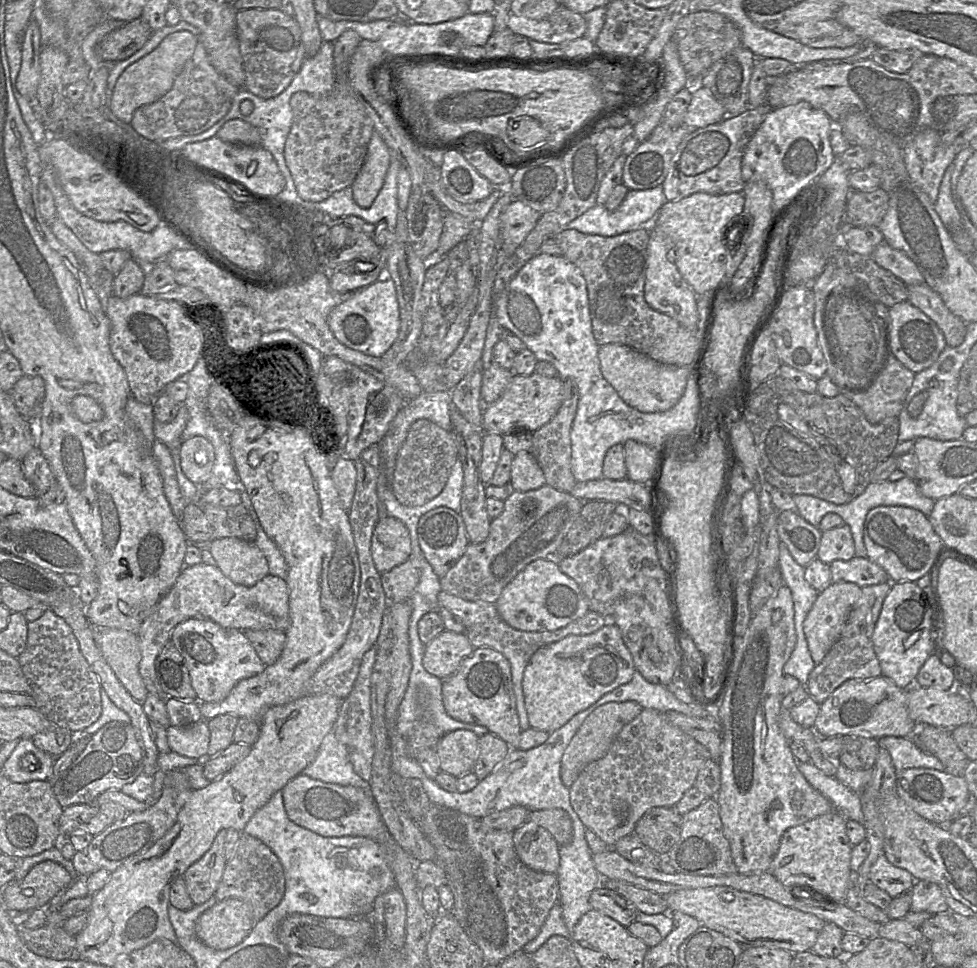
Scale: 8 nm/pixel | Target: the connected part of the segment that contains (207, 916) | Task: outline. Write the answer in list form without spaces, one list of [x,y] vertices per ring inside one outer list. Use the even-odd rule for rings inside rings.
[[[229,898],[217,901],[198,918],[195,932],[200,941],[215,950],[227,950],[240,944],[255,925],[250,906]]]

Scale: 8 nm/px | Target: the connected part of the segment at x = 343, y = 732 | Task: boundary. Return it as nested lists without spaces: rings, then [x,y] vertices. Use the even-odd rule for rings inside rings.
[[[342,700],[339,714],[324,737],[316,758],[302,772],[312,779],[369,791],[369,783],[356,774],[347,750],[347,701]]]

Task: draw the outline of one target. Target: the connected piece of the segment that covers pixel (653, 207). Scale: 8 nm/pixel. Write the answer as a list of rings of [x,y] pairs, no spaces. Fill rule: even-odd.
[[[662,184],[647,190],[629,190],[624,201],[615,211],[610,211],[605,205],[596,203],[582,215],[571,221],[567,227],[584,234],[605,237],[616,236],[637,229],[649,230],[649,226],[654,221],[658,211],[667,201]]]

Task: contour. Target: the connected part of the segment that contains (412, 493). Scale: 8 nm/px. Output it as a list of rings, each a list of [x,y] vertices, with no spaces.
[[[418,419],[408,431],[396,458],[391,490],[396,499],[408,507],[421,506],[444,488],[451,469],[461,457],[461,437],[452,429],[445,430],[428,419]]]

